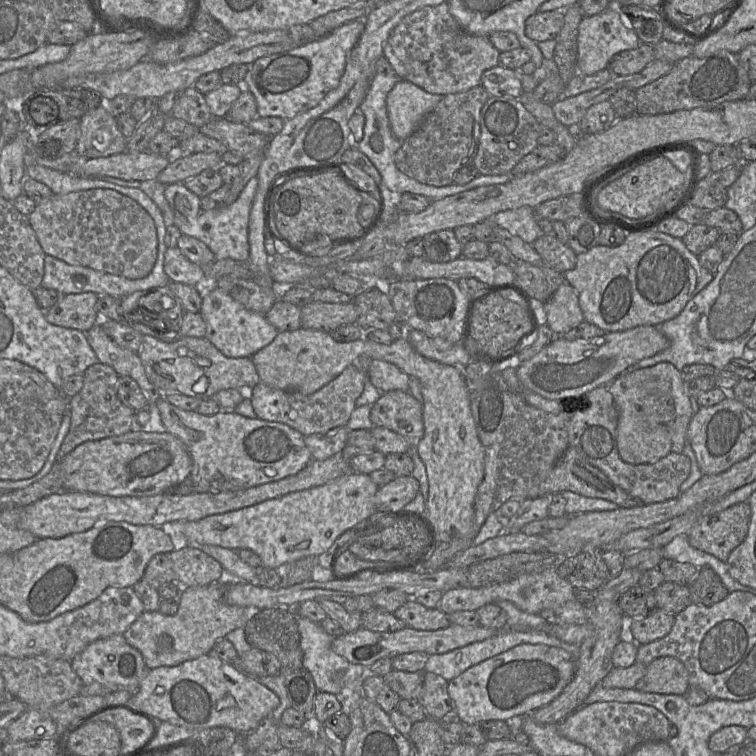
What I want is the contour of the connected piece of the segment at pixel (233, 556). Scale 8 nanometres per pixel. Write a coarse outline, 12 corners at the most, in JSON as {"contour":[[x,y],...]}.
{"contour":[[199,548],[221,564],[225,582],[258,583],[257,569],[237,551]]}

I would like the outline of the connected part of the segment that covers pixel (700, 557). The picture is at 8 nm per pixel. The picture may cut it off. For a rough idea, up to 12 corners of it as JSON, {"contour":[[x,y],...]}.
{"contour":[[687,535],[662,548],[663,559],[711,567],[728,592],[750,592],[734,580],[727,564],[693,548]]}

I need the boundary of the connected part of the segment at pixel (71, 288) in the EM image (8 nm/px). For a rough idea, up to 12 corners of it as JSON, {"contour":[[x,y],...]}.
{"contour":[[167,246],[144,278],[131,280],[44,258],[41,287],[61,294],[93,292],[121,299],[168,286]]}

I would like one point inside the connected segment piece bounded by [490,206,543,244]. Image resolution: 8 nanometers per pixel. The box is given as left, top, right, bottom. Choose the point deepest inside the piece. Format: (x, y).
(521, 222)

